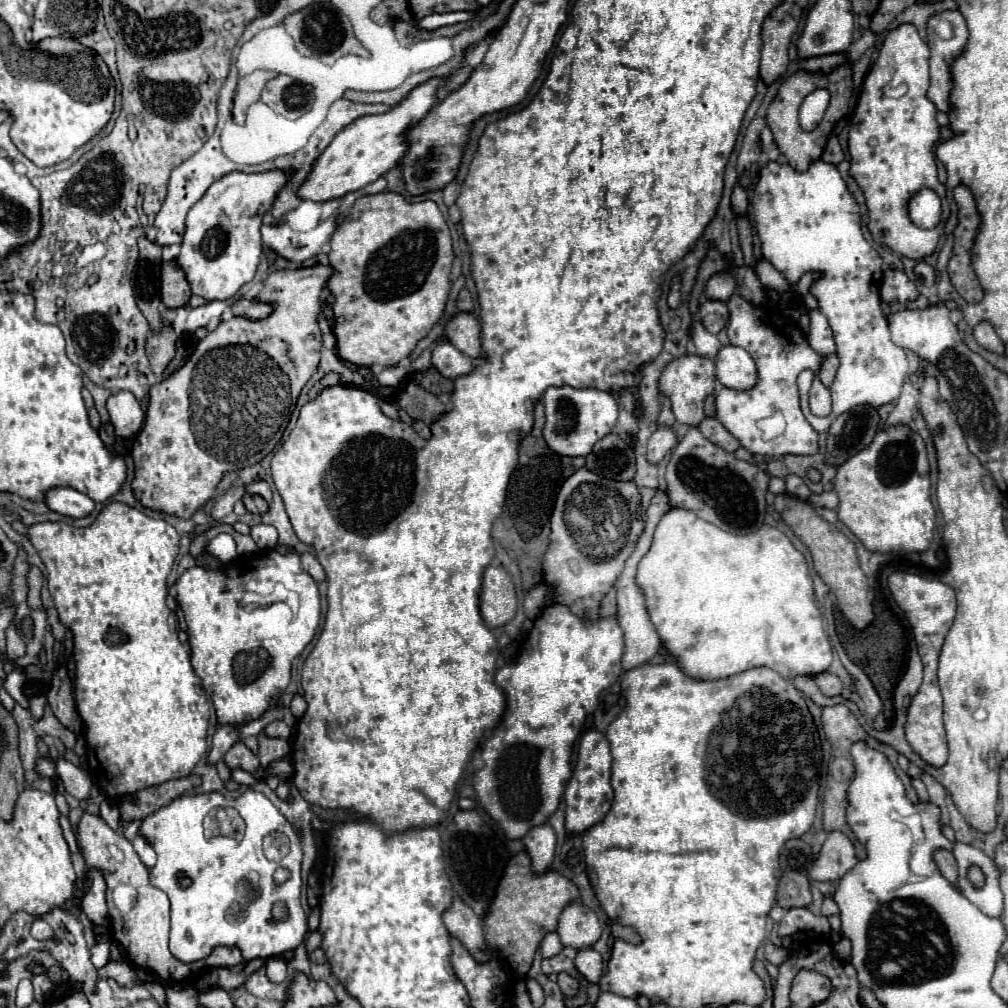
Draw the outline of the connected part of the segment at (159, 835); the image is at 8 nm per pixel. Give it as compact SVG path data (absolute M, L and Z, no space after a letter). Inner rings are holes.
M246 790L240 798L230 802L230 806L234 806L246 822L244 838L238 842L234 852L220 856L212 850L202 832L204 816L216 806L226 806L226 798L220 792L184 794L168 806L162 806L158 812L146 816L138 828L138 834L144 836L158 854L158 862L150 870L150 884L164 890L172 904L172 956L190 964L206 958L216 946L236 946L248 962L254 958L266 960L280 956L286 950L294 950L302 944L306 934L306 912L300 904L302 848L294 828L262 792ZM270 832L282 832L290 838L290 852L280 862L270 862L262 852L262 840ZM278 866L292 872L292 878L282 886L272 882L272 874ZM176 872L190 876L192 886L180 888L176 884ZM252 874L258 880L256 890L252 890ZM278 900L288 906L288 918L282 922L272 916L272 904Z

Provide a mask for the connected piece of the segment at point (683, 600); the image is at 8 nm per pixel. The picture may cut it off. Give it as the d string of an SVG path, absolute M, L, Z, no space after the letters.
M670 508L662 516L660 524L654 530L654 540L652 540L652 546L650 546L648 554L638 564L636 584L640 586L640 590L646 598L646 610L648 610L648 616L650 616L650 620L652 620L656 632L658 632L658 636L660 636L662 646L668 650L670 656L676 658L676 664L680 666L680 670L694 680L720 680L720 678L728 678L728 676L734 676L738 672L744 672L744 670L750 670L750 668L756 668L756 666L772 668L772 670L780 672L780 676L792 680L796 676L816 676L820 672L826 672L830 662L832 662L832 646L830 646L828 636L824 634L824 628L822 628L820 610L818 610L816 600L814 600L814 588L812 588L812 580L810 580L810 574L808 574L806 558L774 526L764 524L762 528L758 528L758 532L730 534L730 532L724 532L718 526L698 518L690 510Z

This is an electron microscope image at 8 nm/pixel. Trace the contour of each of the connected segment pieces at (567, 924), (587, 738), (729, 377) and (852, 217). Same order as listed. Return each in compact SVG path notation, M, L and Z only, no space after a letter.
M572 902L562 910L556 932L564 946L580 950L584 946L592 946L594 942L598 942L602 928L594 910L580 902Z
M588 730L580 738L580 750L578 750L578 762L574 768L574 774L566 786L564 800L566 800L566 830L568 832L584 832L586 828L598 824L604 816L606 810L612 806L612 786L610 786L610 746L604 734L596 730Z
M722 346L716 356L716 378L734 390L750 390L756 384L758 370L752 356L738 346Z
M816 160L810 164L806 172L796 172L790 168L790 164L770 162L760 170L760 178L756 184L753 197L750 200L748 214L755 222L760 242L762 242L762 256L768 260L790 284L798 282L802 274L806 272L818 272L822 278L816 278L810 286L810 294L818 300L818 310L828 318L834 342L836 342L836 354L840 360L834 384L830 386L832 392L832 414L826 418L818 418L808 410L808 390L812 386L815 373L811 370L802 371L797 378L798 392L800 392L800 408L810 426L816 432L826 432L830 424L840 416L842 412L868 404L872 408L880 408L882 404L888 404L896 400L902 392L904 378L908 374L908 360L900 346L896 346L890 338L888 320L880 306L880 286L882 286L882 258L880 254L866 242L862 236L862 216L860 206L854 200L852 192L848 190L846 182L842 180L838 168L834 164Z

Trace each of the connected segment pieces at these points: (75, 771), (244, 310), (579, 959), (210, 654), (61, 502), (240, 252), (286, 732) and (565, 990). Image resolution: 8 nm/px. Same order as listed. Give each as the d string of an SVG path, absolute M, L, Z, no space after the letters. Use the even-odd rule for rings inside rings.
M64 758L54 760L54 766L56 766L58 778L64 782L64 788L70 796L74 796L76 800L88 800L90 798L92 780L86 772L82 772L78 766L74 766L72 762L68 762Z
M238 300L232 304L232 314L234 316L244 316L248 320L262 320L274 312L274 304L268 302L258 302L258 300Z
M584 948L576 954L574 958L574 964L576 964L576 970L592 984L598 984L600 976L602 976L602 956L592 950L592 948Z
M276 550L270 552L256 552L254 556L244 556L240 562L240 570L236 568L228 568L226 572L214 572L214 570L204 570L200 566L194 566L190 570L186 570L178 582L170 588L170 594L180 602L182 610L184 610L184 620L188 624L188 640L190 640L190 648L192 648L192 666L196 670L196 674L202 680L204 690L208 690L208 694L214 700L216 706L216 714L218 714L218 722L220 724L246 724L250 720L260 718L270 706L280 704L280 692L288 686L290 682L290 668L292 668L292 660L304 650L304 646L310 644L310 640L316 634L316 628L320 624L320 594L318 594L318 586L314 582L314 578L302 568L300 564L300 556L298 554L278 554Z
M52 488L46 494L46 504L64 516L70 518L84 518L94 510L94 500L90 500L86 494L72 490L72 488Z
M282 170L262 174L226 174L218 178L190 208L176 264L184 270L192 294L202 296L204 300L228 300L240 290L240 286L254 278L262 256L262 218L270 212L288 178L290 174Z
M276 720L276 722L268 724L268 726L264 728L264 732L266 732L268 736L272 736L272 738L288 738L288 736L290 736L290 728L288 728L282 720Z
M558 974L558 986L560 986L560 990L562 990L562 994L564 996L572 996L572 994L576 994L576 990L578 990L578 982L572 978L572 976L568 976L568 974Z

